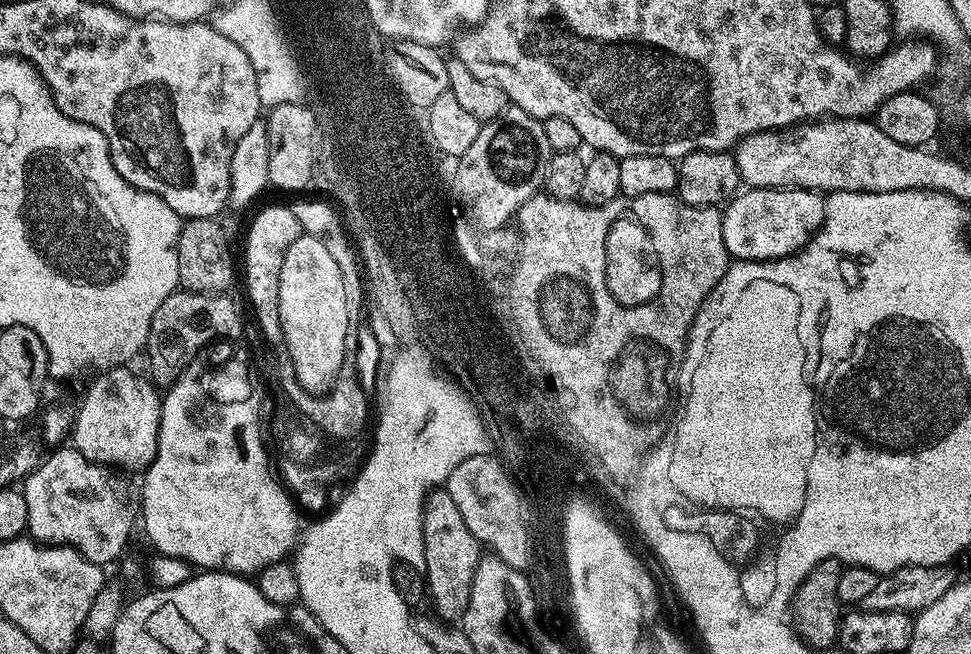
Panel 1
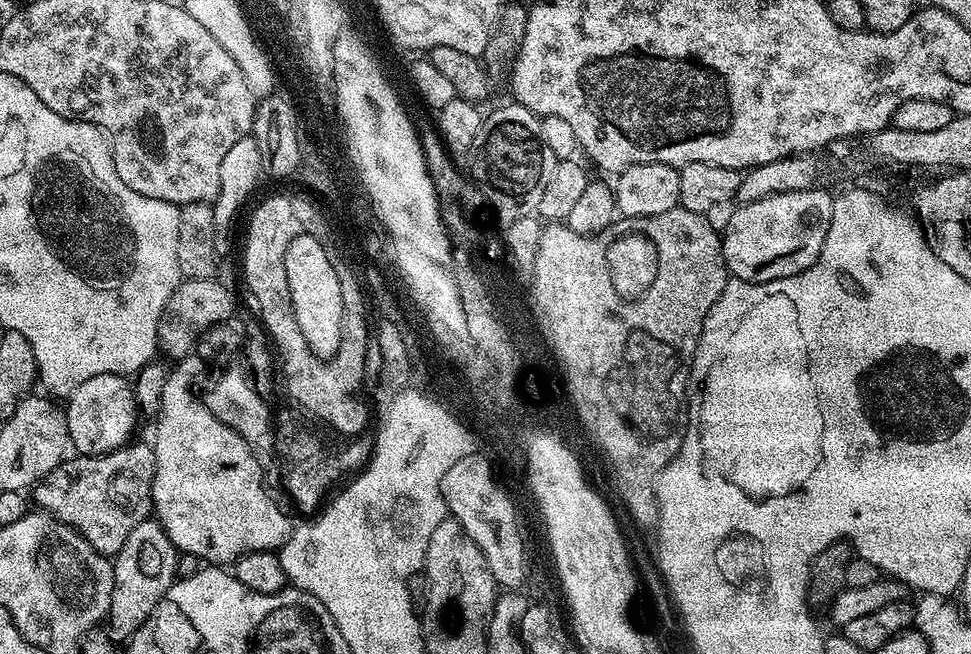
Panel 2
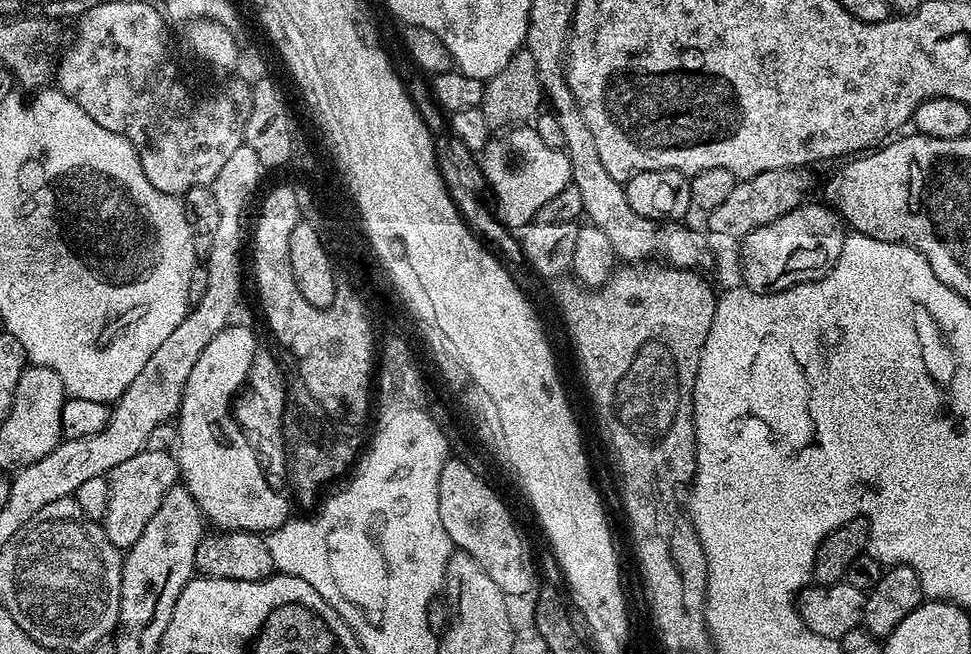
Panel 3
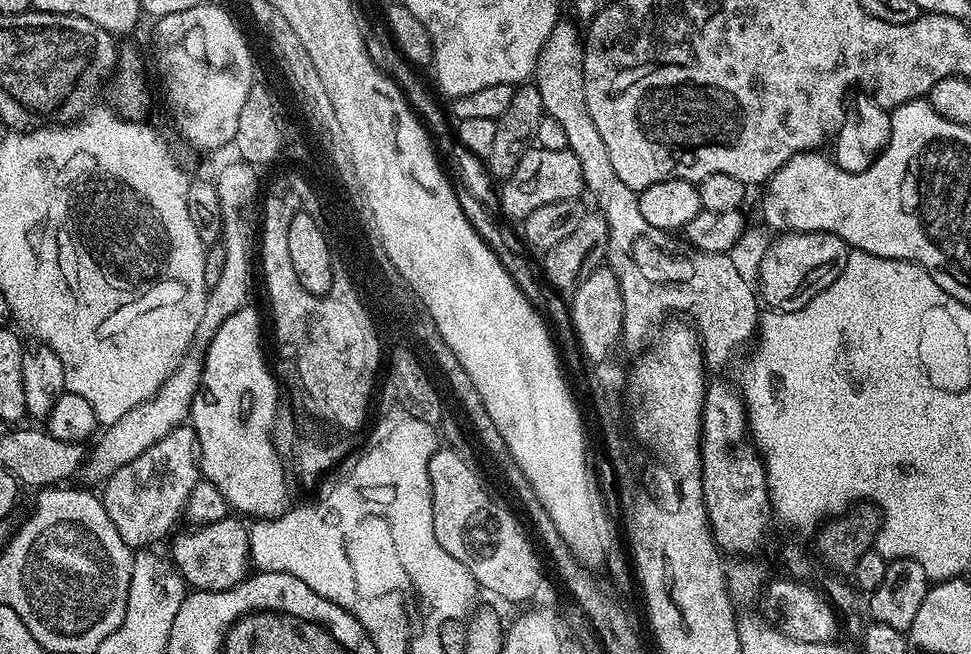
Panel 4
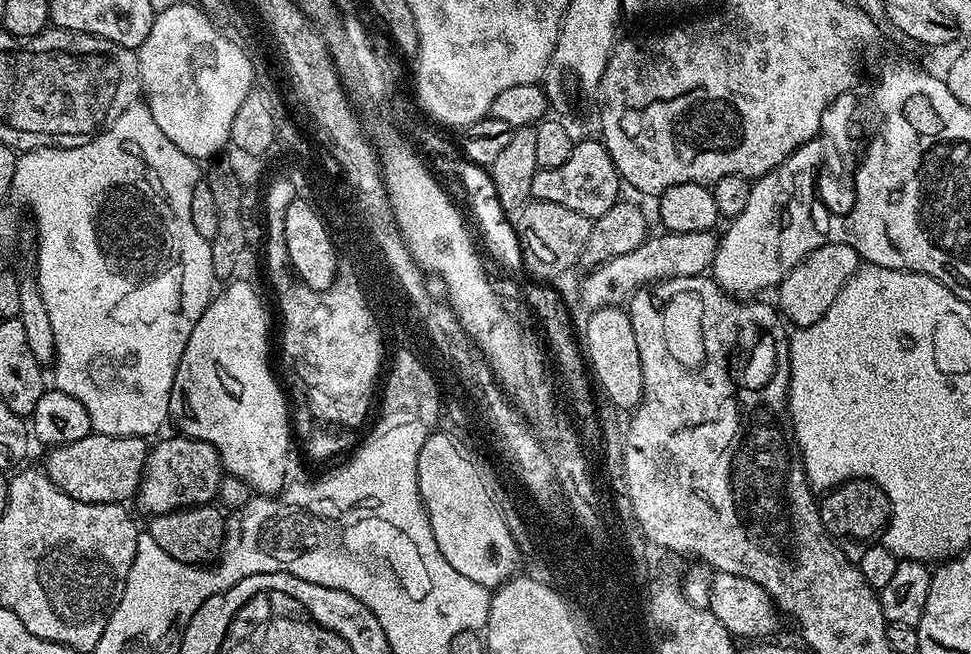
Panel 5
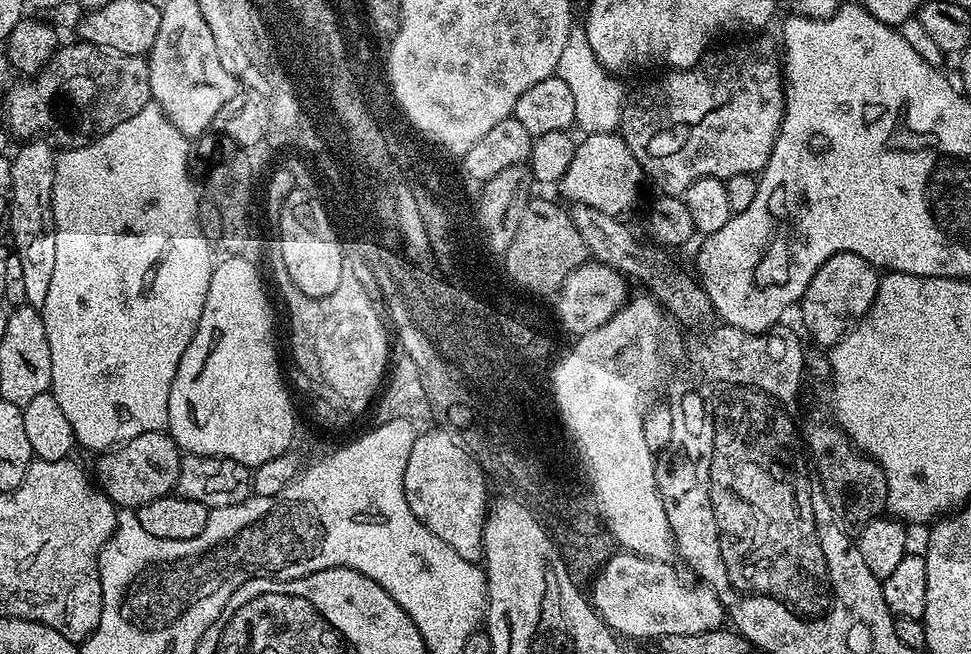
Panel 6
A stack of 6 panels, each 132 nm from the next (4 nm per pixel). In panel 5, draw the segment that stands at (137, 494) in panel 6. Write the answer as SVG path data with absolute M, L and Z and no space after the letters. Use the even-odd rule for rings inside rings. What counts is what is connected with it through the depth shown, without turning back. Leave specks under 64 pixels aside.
M92 433L76 442L55 445L46 458L44 471L59 489L76 501L87 504L125 503L135 497L149 451L147 441L141 436Z

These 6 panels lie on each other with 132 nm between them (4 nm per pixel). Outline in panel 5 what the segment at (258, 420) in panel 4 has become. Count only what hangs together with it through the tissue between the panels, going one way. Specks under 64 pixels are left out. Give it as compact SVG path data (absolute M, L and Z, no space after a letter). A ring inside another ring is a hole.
M247 279L225 283L221 287L225 288L213 295L202 318L198 318L174 374L168 415L183 435L214 446L227 475L242 478L253 493L275 496L286 486L284 475L288 472L290 404L277 373L272 373L268 365L268 312L250 284Z

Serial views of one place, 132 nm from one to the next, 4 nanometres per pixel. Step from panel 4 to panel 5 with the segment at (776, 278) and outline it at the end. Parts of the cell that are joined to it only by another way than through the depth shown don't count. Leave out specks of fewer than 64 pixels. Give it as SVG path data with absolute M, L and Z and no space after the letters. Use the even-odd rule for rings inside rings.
M829 242L823 244L821 248L814 249L802 262L798 262L798 266L794 266L794 270L785 274L784 280L778 285L778 293L780 292L778 308L783 319L789 325L796 324L792 326L797 329L818 322L818 318L822 318L826 310L830 310L842 286L846 286L848 279L861 264L861 258L856 251L843 242Z

